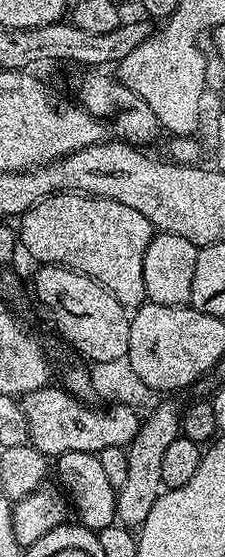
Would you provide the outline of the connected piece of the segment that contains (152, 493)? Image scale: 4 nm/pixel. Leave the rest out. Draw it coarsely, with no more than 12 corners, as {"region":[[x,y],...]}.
{"region":[[163,399],[126,446],[129,471],[116,518],[142,526],[161,483],[161,455],[179,431],[180,406]]}

